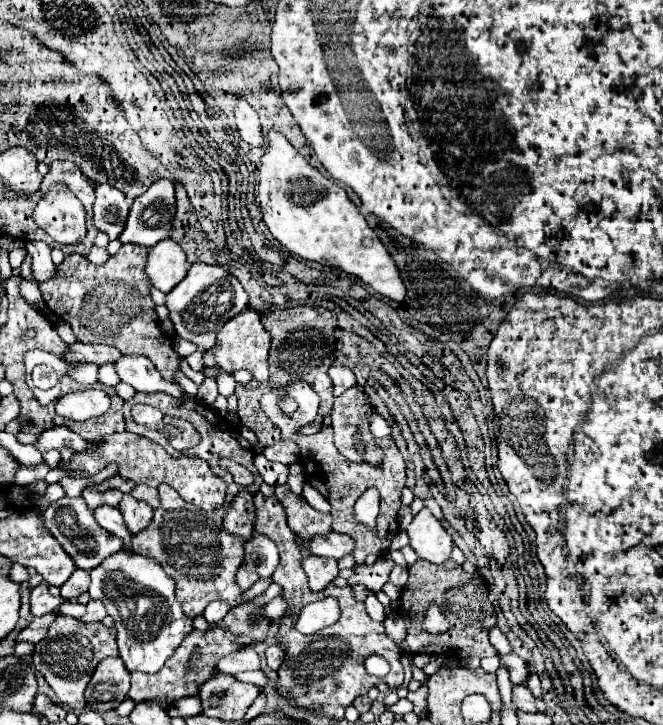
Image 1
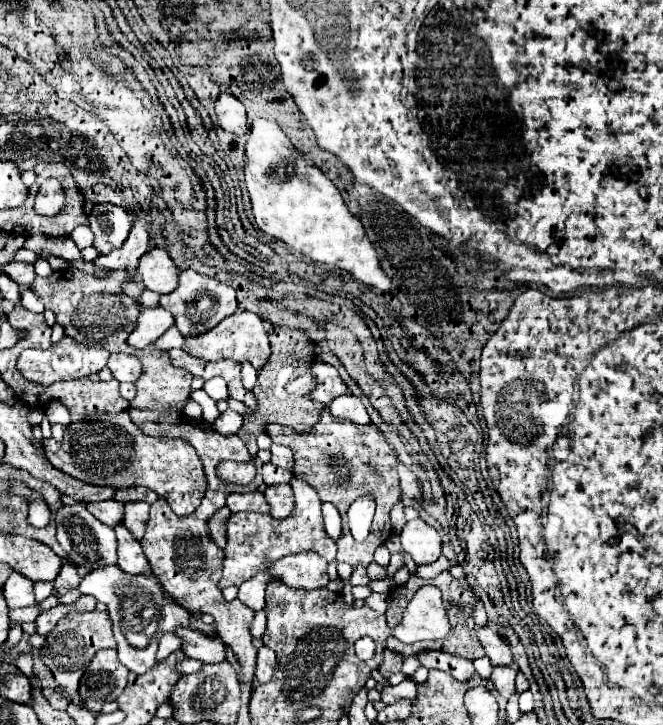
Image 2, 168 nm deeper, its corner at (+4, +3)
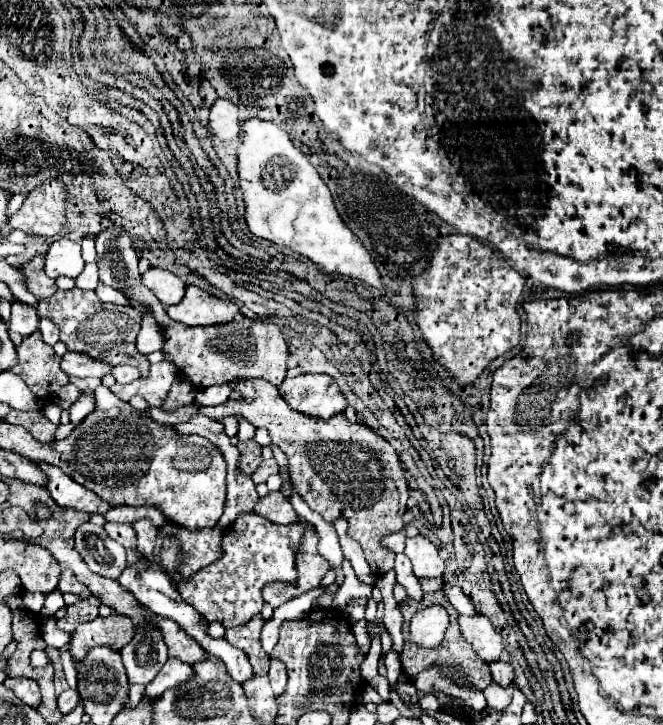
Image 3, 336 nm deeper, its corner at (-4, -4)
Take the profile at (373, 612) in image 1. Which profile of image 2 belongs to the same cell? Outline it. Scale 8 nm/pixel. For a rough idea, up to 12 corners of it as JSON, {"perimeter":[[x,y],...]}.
{"perimeter":[[354,567],[350,585],[370,585],[366,567]]}

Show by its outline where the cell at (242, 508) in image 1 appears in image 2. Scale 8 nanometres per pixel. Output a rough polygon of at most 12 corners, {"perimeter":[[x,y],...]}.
{"perimeter":[[224,505],[208,521],[210,537],[224,547],[226,521],[232,511]]}

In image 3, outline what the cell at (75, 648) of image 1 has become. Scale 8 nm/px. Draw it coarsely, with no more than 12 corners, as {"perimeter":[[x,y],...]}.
{"perimeter":[[122,614],[82,624],[70,642],[74,660],[92,646],[124,648],[134,624]]}

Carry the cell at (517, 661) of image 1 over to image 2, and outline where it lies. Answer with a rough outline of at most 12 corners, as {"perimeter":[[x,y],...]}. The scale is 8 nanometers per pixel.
{"perimeter":[[492,627],[478,629],[494,665],[514,665],[512,649]]}

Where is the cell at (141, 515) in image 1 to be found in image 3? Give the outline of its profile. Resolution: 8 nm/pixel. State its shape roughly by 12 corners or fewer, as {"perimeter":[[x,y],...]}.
{"perimeter":[[150,520],[132,524],[138,538],[138,552],[150,556],[158,530]]}

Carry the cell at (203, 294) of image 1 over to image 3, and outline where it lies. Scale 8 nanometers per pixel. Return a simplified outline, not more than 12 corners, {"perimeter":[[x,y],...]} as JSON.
{"perimeter":[[186,288],[168,316],[186,326],[230,322],[238,306]]}

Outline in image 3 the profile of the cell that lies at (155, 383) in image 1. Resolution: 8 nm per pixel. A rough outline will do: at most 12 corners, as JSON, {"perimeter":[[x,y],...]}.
{"perimeter":[[114,366],[112,376],[118,384],[130,384],[140,378],[138,368]]}

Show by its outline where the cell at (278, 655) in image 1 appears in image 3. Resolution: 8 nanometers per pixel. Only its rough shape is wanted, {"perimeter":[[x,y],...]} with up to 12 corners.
{"perimeter":[[280,660],[270,662],[270,684],[274,696],[286,688],[286,666]]}

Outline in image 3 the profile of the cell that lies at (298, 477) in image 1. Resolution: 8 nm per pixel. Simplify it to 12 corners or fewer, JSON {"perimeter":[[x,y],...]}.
{"perimeter":[[242,512],[222,556],[176,586],[204,622],[240,626],[295,584],[304,524]]}

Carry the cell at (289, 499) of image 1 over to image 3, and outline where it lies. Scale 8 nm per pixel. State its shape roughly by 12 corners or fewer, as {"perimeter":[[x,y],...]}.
{"perimeter":[[268,492],[254,512],[274,524],[298,520],[280,492]]}

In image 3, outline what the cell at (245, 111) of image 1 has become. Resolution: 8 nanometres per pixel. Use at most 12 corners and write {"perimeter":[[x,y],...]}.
{"perimeter":[[216,100],[208,128],[220,140],[240,136],[238,106]]}

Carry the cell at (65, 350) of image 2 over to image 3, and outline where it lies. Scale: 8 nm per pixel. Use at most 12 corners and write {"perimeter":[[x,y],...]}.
{"perimeter":[[66,352],[62,370],[68,376],[88,378],[110,374],[110,366],[84,356]]}

